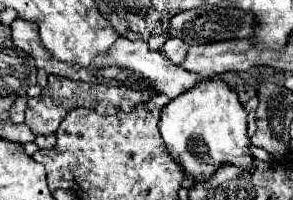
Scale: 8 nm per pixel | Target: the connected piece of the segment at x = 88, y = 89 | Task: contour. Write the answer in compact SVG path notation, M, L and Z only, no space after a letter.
M49 76L47 86L41 90L37 98L29 98L27 110L25 110L25 124L31 128L33 134L53 134L59 128L59 122L63 120L65 112L77 106L87 106L97 110L99 114L115 114L123 108L133 108L135 104L149 100L153 92L143 90L127 90L125 86L83 86L83 82L73 82L61 76Z

